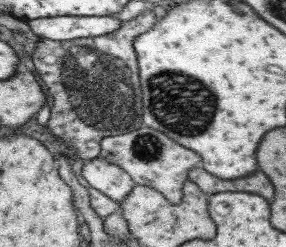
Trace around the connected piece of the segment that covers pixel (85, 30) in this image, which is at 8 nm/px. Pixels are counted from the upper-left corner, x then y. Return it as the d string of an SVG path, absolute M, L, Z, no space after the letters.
M54 16L27 20L41 39L70 41L115 32L124 23L113 16Z

